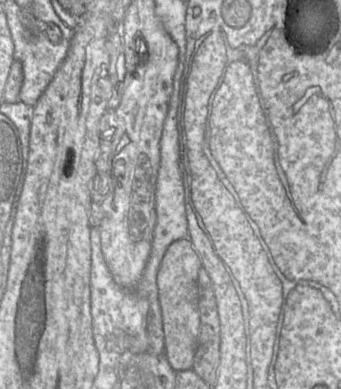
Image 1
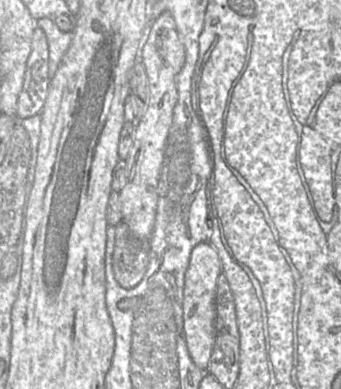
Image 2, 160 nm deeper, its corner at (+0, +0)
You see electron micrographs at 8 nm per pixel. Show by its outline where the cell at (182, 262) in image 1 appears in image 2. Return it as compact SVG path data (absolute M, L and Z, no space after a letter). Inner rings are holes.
M208 243L195 246L185 274L182 314L188 352L193 362L201 369L207 369L215 344L215 301L217 282L221 274L221 261L215 248Z

